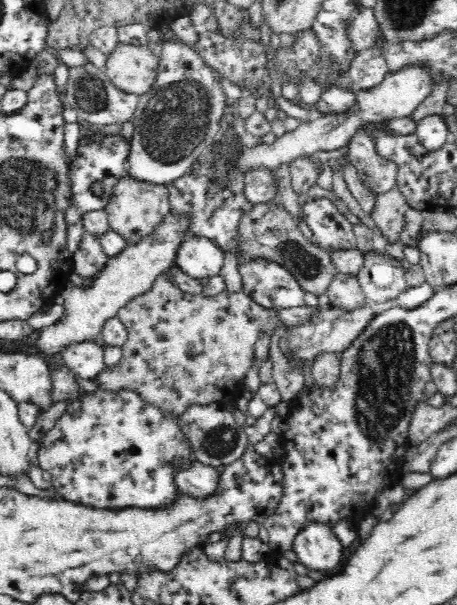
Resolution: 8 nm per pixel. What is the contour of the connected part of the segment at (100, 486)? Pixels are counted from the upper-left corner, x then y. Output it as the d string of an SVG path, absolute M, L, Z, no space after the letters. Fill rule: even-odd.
M98 389L96 393L84 393L79 401L74 401L67 405L63 415L56 421L56 426L48 431L48 435L40 441L38 449L38 466L40 469L47 471L52 477L54 483L54 490L57 495L64 500L74 503L81 503L82 505L94 506L97 508L118 509L125 507L140 507L140 508L156 508L159 505L168 505L178 489L174 484L173 467L174 463L178 461L186 461L188 457L192 456L192 450L186 446L186 440L180 432L178 421L168 418L160 409L156 409L153 405L147 405L135 393L131 391L118 391L118 393L111 393L111 391L102 391Z

